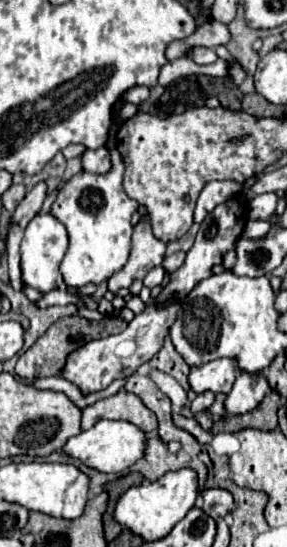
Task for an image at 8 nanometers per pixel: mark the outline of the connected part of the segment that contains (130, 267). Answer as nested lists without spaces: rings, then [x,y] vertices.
[[[139,220],[133,228],[129,260],[119,272],[115,272],[109,278],[109,290],[117,292],[119,288],[129,288],[133,280],[145,278],[145,274],[151,268],[161,266],[163,258],[165,258],[165,242],[161,242],[153,236],[149,222]]]

